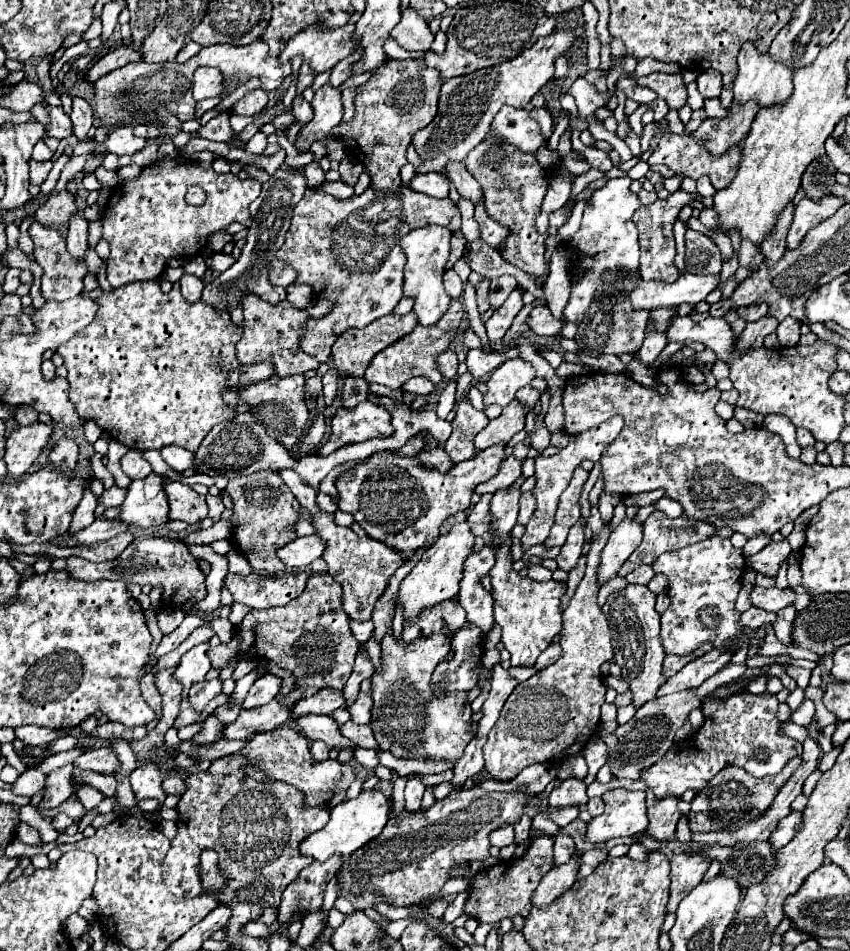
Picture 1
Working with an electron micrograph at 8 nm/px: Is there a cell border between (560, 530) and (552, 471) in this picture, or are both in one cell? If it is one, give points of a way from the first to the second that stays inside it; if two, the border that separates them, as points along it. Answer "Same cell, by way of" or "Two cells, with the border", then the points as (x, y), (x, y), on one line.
Two cells, with the border (545, 544), (555, 521), (560, 495), (570, 484), (574, 471), (579, 469)

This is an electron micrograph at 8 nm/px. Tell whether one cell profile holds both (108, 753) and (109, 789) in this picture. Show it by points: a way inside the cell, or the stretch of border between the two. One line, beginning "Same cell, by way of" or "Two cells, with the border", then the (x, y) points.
Two cells, with the border (73, 765), (77, 765), (78, 767), (80, 767), (80, 769), (89, 769), (92, 771), (97, 771), (105, 774), (115, 774)

